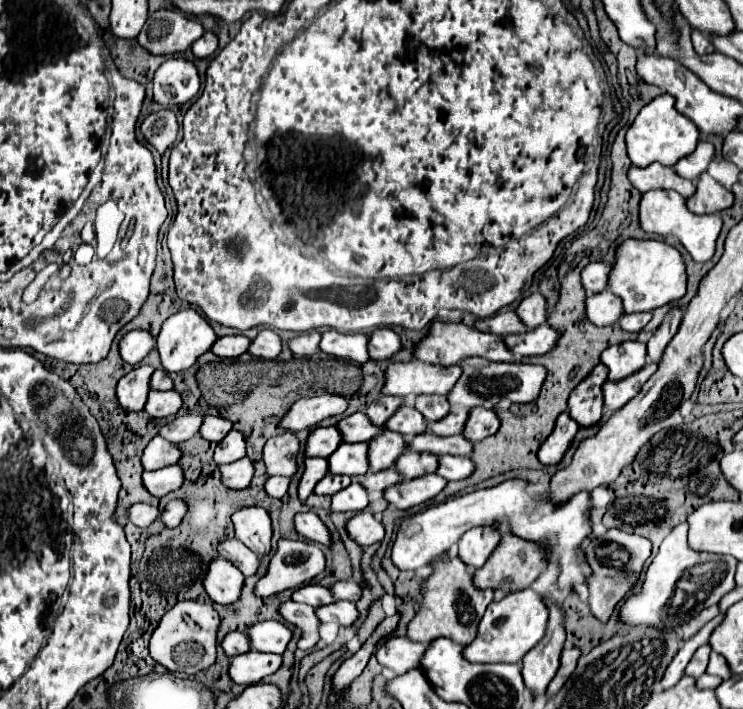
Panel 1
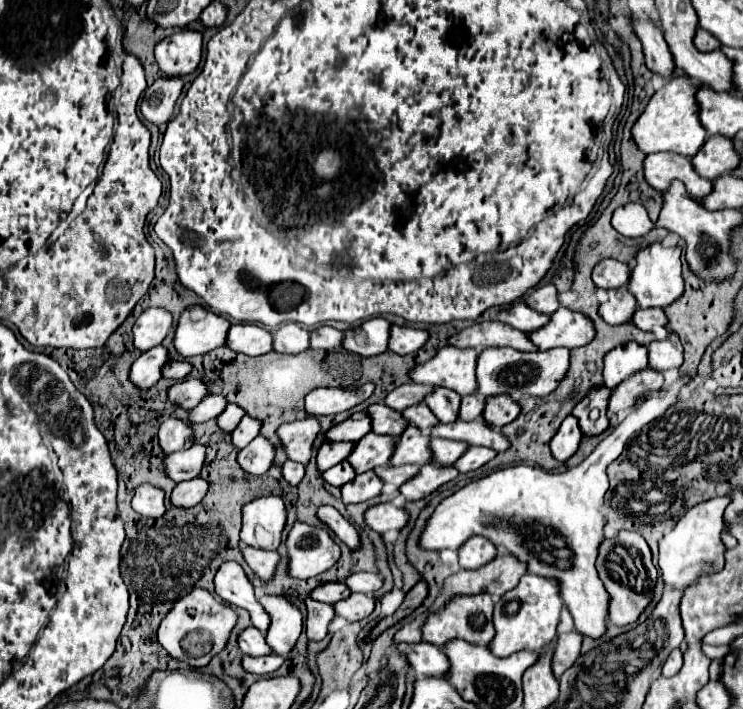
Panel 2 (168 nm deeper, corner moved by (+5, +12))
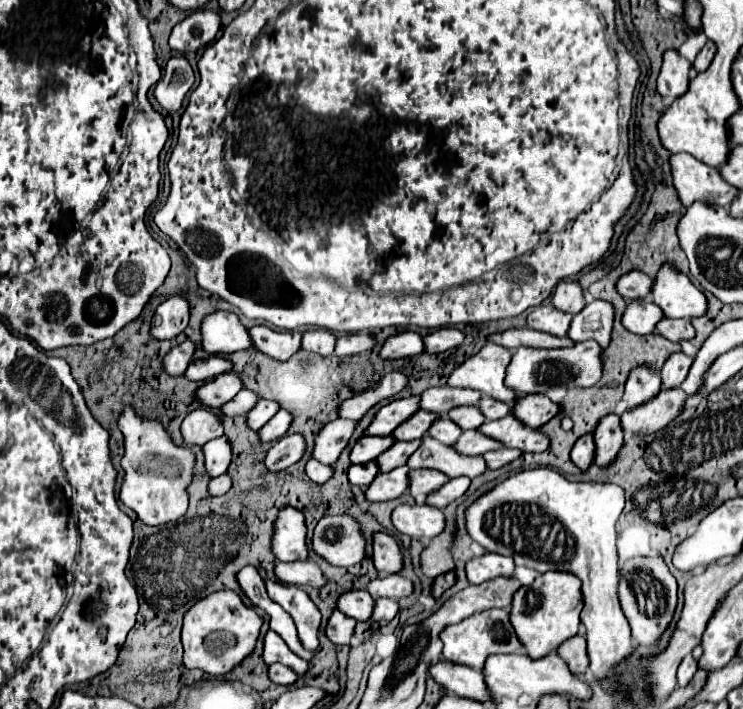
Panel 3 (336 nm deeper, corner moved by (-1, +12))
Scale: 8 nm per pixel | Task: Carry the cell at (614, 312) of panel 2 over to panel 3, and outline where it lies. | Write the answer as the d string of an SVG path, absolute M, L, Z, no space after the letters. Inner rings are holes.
M651 298L629 302L623 314L623 326L629 332L641 334L641 336L655 334L659 320L663 320L663 310Z

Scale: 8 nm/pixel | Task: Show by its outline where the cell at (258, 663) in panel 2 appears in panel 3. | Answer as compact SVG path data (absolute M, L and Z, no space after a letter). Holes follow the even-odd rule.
M271 664L269 666L269 678L275 684L281 684L281 686L293 686L299 680L299 676L291 668L287 668L283 664Z

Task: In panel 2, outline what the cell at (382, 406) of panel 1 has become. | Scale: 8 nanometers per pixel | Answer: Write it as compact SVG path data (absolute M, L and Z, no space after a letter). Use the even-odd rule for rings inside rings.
M413 382L411 384L403 384L403 386L397 386L393 392L389 392L383 398L383 404L401 412L407 406L423 402L423 396L427 396L429 392L431 392L429 384L413 384Z

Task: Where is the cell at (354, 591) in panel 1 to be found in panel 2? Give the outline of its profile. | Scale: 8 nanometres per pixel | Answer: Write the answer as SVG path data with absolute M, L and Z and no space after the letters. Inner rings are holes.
M353 572L345 578L345 584L351 592L363 592L363 594L373 594L375 590L381 588L383 580L379 574L369 574L369 572Z

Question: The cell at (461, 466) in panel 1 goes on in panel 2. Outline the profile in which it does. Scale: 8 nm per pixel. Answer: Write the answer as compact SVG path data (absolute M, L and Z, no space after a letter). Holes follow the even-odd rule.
M469 446L467 452L463 452L463 456L457 458L457 462L453 464L459 472L469 472L469 470L477 470L483 464L487 464L497 452L483 448L483 446Z

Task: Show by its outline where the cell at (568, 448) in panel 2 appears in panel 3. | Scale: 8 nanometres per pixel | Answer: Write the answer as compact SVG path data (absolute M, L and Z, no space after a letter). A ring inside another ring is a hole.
M585 434L585 436L581 436L575 442L575 446L571 450L571 460L577 464L577 468L587 470L593 464L593 458L595 458L595 442L593 442L593 436L591 434Z

